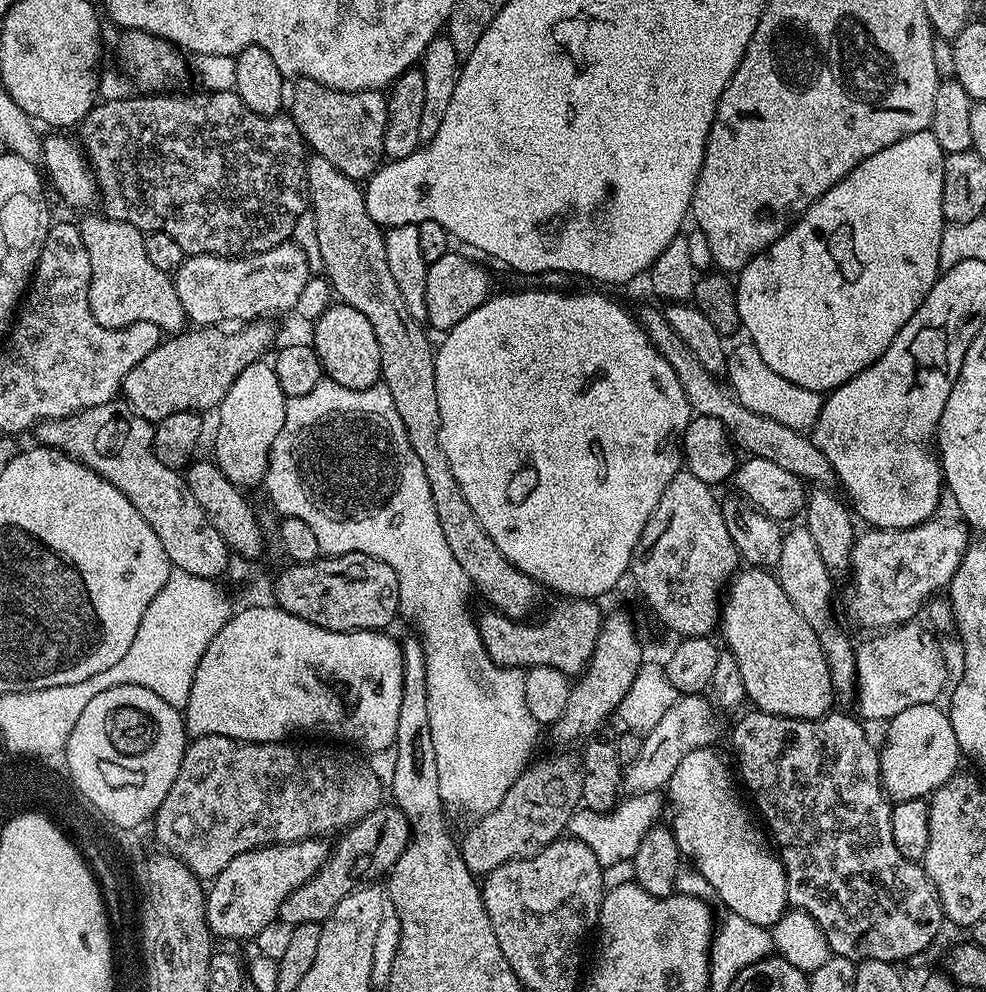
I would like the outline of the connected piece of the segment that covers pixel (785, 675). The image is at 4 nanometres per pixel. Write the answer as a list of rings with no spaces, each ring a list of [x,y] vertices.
[[[755,566],[737,571],[727,585],[726,595],[722,600],[719,627],[722,632],[724,628],[727,651],[738,662],[738,674],[742,674],[745,697],[749,701],[753,700],[756,703],[753,705],[759,711],[799,720],[817,720],[833,711],[830,670],[819,638],[809,622],[794,608],[794,603],[790,602],[786,591],[782,590],[777,577],[771,571]]]

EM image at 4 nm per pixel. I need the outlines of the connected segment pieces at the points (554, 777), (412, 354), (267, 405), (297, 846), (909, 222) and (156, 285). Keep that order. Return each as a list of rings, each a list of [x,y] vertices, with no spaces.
[[[548,756],[545,760],[524,768],[506,790],[501,804],[490,813],[481,815],[477,824],[459,841],[460,856],[474,874],[493,872],[511,860],[537,856],[544,848],[565,835],[567,826],[581,807],[582,770],[573,756]]]
[[[315,154],[306,160],[306,178],[308,179],[308,203],[314,214],[314,226],[318,234],[318,250],[320,264],[332,283],[343,303],[354,306],[362,314],[366,314],[366,322],[374,326],[374,338],[378,338],[380,351],[380,374],[382,382],[390,390],[390,398],[394,398],[394,406],[398,406],[398,416],[402,418],[404,433],[410,438],[410,446],[414,446],[414,454],[418,454],[418,462],[426,470],[426,483],[430,485],[430,498],[434,498],[434,510],[438,514],[438,523],[442,525],[442,535],[450,545],[450,554],[462,570],[466,570],[466,578],[473,589],[481,592],[489,600],[495,611],[501,612],[512,620],[527,621],[533,615],[536,603],[540,600],[541,585],[524,576],[506,557],[494,546],[490,534],[482,530],[482,522],[470,510],[470,502],[462,494],[462,486],[458,486],[458,478],[454,478],[454,470],[450,470],[450,462],[446,462],[446,454],[440,445],[440,411],[438,410],[438,390],[434,386],[434,344],[428,341],[424,333],[425,325],[421,321],[410,318],[410,310],[406,310],[406,302],[402,302],[402,294],[390,274],[390,262],[386,262],[386,246],[381,225],[376,224],[370,214],[366,214],[364,189],[357,181],[352,180],[342,170],[330,166],[326,158]]]
[[[264,363],[246,366],[218,409],[220,421],[216,424],[214,462],[230,483],[244,490],[248,490],[251,484],[263,485],[274,438],[278,438],[278,430],[282,430],[286,418],[286,397],[282,394],[282,386],[278,386],[275,367]]]
[[[313,838],[310,840],[299,840],[298,842],[294,842],[293,844],[268,844],[265,848],[255,848],[254,850],[250,850],[249,852],[243,852],[242,854],[238,854],[238,858],[234,858],[230,861],[227,866],[222,869],[214,877],[211,881],[210,887],[206,892],[206,907],[208,909],[208,929],[212,931],[213,937],[219,938],[220,936],[224,940],[248,940],[251,941],[257,934],[262,930],[264,926],[270,926],[270,924],[279,917],[280,907],[282,906],[282,902],[286,902],[286,898],[292,893],[294,890],[298,890],[298,886],[302,886],[315,874],[315,872],[320,869],[322,865],[324,865],[324,859],[328,857],[330,848],[329,845],[324,845],[325,841],[320,838]]]
[[[929,130],[910,134],[894,146],[886,146],[886,150],[878,150],[878,154],[870,154],[846,178],[842,178],[822,198],[818,198],[804,211],[800,219],[794,221],[792,227],[775,240],[762,254],[758,254],[746,267],[741,268],[735,281],[736,297],[738,298],[738,314],[743,331],[748,331],[747,339],[756,347],[758,354],[762,354],[762,362],[774,370],[774,374],[782,374],[786,382],[794,382],[794,386],[802,386],[806,390],[814,390],[827,394],[832,389],[842,386],[848,380],[853,380],[862,370],[879,360],[880,356],[894,342],[894,338],[914,318],[918,306],[930,294],[936,277],[940,275],[940,247],[946,221],[942,214],[942,170],[944,169],[945,153],[942,146],[938,146],[938,138]]]
[[[103,214],[86,217],[78,227],[88,255],[88,309],[96,323],[103,328],[123,328],[134,322],[154,322],[164,334],[185,331],[189,319],[178,302],[173,277],[146,258],[145,233]]]

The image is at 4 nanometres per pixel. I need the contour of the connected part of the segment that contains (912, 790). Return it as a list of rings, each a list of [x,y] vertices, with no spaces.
[[[935,703],[919,704],[918,706],[910,706],[906,710],[902,710],[902,714],[898,714],[893,720],[887,721],[886,728],[888,728],[888,737],[884,740],[884,748],[879,749],[880,753],[880,783],[884,785],[884,791],[888,793],[893,801],[897,800],[919,800],[921,798],[931,797],[933,792],[937,792],[951,776],[957,775],[958,769],[956,768],[962,761],[962,753],[958,746],[958,738],[954,738],[954,726],[950,726],[950,718],[947,711],[943,707],[937,706]]]

